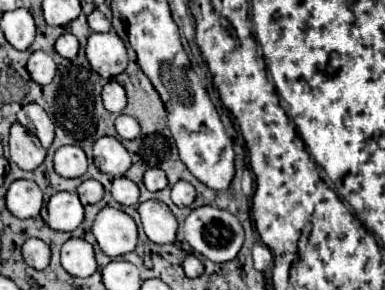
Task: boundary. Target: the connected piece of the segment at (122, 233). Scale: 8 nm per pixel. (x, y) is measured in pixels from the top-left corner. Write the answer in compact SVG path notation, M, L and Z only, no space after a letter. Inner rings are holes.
M104 207L92 225L92 233L100 249L110 257L122 257L130 253L138 243L136 223L122 209Z

